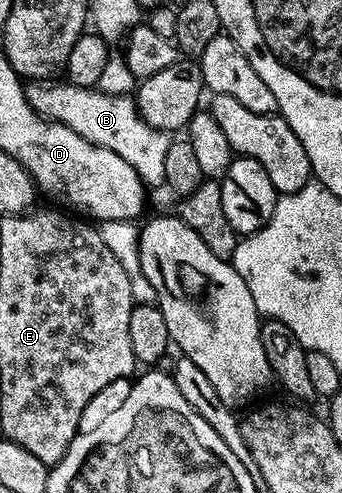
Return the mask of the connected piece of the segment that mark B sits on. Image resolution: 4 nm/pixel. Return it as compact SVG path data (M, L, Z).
M26 80L23 92L31 108L42 119L65 125L73 129L73 133L85 137L85 141L117 153L117 157L124 159L142 177L148 188L162 188L166 177L165 155L173 142L172 136L149 126L130 94L110 95L93 87L78 87L66 81L60 83L60 87L51 87L55 85L47 81Z

